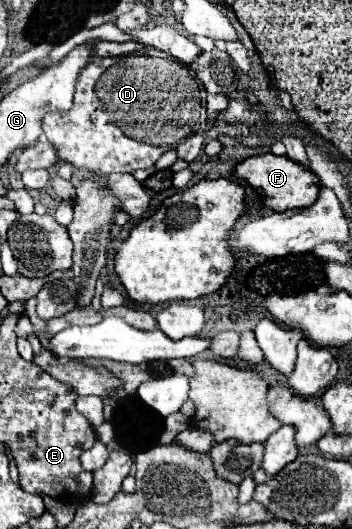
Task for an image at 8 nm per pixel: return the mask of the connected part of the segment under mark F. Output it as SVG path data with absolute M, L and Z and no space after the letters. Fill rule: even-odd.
M275 154L251 156L233 166L233 176L247 182L247 186L259 190L263 194L265 208L273 212L283 212L289 208L307 208L317 200L319 194L319 178L313 172L289 160L287 156L275 156Z

